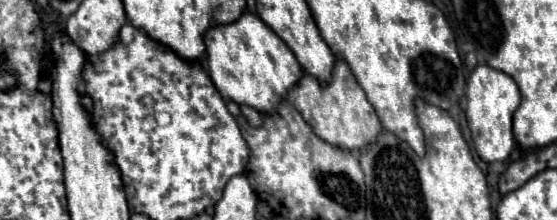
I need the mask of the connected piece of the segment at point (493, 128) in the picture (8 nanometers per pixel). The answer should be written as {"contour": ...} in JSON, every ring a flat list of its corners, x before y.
{"contour":[[478,65,472,71,466,89,466,117,472,131,474,147,482,161,494,163,494,161,506,161,510,157,514,149,512,115,518,109,518,105,520,105,520,91,512,77,488,65]]}

